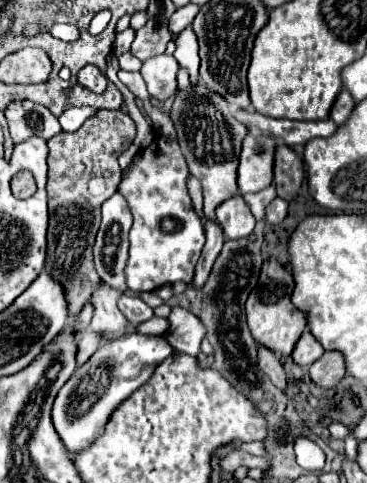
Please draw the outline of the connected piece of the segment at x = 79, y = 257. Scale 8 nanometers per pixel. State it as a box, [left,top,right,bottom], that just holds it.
[45,111,135,315]

